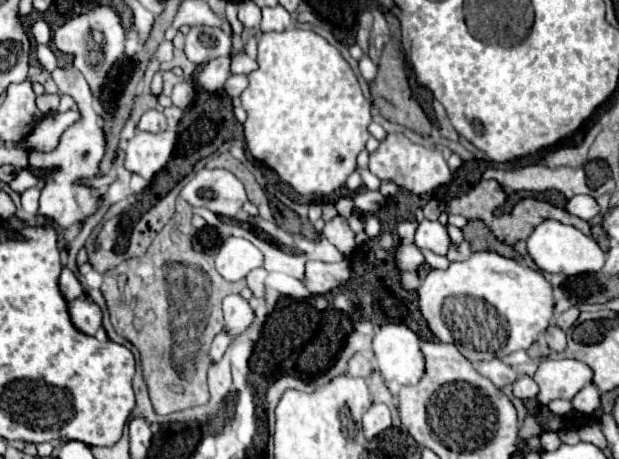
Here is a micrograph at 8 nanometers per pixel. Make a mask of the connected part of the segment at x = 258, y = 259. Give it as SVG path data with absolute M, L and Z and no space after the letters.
M227 237L217 249L215 267L227 281L239 281L255 267L263 265L263 253L247 239Z

